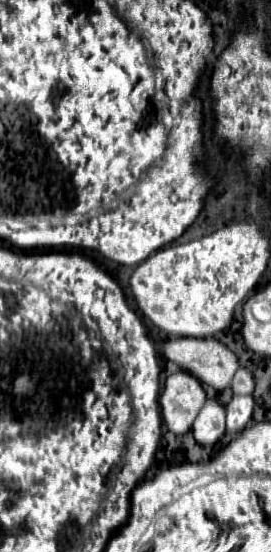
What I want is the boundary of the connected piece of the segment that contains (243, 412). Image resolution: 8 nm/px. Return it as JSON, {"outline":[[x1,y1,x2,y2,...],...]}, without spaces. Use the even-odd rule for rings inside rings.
{"outline":[[235,394,227,404,227,432,241,432,253,414,253,396]]}

